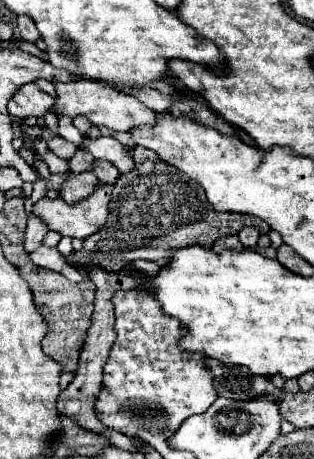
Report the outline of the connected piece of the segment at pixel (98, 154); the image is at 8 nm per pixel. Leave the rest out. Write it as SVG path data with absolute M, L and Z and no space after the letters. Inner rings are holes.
M99 137L97 141L89 141L85 139L83 143L95 159L105 159L109 163L113 163L121 173L127 173L133 167L133 153L127 151L125 145L121 145L115 137Z

